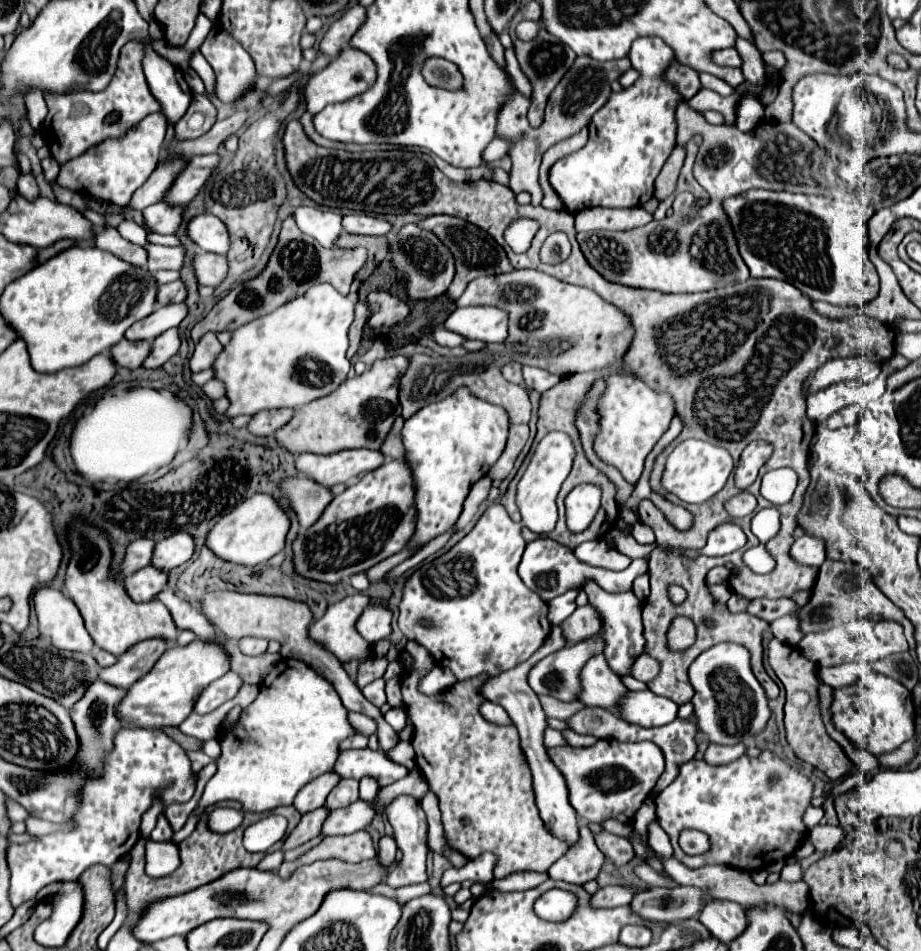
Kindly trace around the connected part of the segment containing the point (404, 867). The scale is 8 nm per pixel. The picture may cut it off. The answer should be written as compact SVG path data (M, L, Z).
M402 794L402 796L394 798L386 806L386 816L388 816L388 822L394 828L394 838L398 842L398 848L404 852L404 858L400 860L400 864L386 876L386 884L390 888L402 888L402 886L410 886L410 884L420 884L428 881L426 872L426 854L428 854L426 834L428 834L428 822L426 822L426 814L424 814L420 802L414 796Z

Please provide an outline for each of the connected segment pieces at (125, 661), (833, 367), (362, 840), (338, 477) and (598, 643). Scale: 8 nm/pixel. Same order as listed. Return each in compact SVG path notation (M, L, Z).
M150 638L138 642L130 650L126 650L114 666L104 668L98 678L118 688L130 688L134 680L150 672L150 668L158 662L158 656L162 656L162 652L166 652L168 646L170 644L162 638Z
M862 356L834 358L810 376L810 380L806 382L806 390L808 390L808 394L812 394L812 392L828 388L830 384L838 384L838 382L846 382L846 380L854 380L854 378L862 378L862 382L870 384L878 378L882 366L884 364L864 360Z
M360 830L348 836L326 836L318 846L310 848L306 854L292 862L284 862L278 870L280 876L290 876L298 866L312 864L314 860L326 860L326 858L344 858L344 862L362 862L368 858L374 858L376 850L372 844L372 838L368 832Z
M368 448L354 452L334 452L330 456L318 456L304 452L296 458L298 472L314 478L322 486L334 486L338 482L348 482L350 476L368 474L384 464L384 456L380 450L370 452Z
M592 636L588 640L582 640L574 646L566 646L554 654L548 654L546 658L542 658L528 674L528 684L530 688L542 696L552 696L552 698L558 698L562 702L576 702L580 692L582 692L582 680L580 680L580 672L582 668L586 666L586 660L590 660L590 656L596 656L596 654L602 654L604 652L604 640L602 636Z

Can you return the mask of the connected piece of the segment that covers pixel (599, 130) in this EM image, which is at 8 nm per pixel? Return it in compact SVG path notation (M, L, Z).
M638 38L632 44L628 54L632 68L640 72L640 78L619 92L610 92L606 104L592 116L590 138L582 150L557 161L550 170L550 184L566 204L566 208L576 214L584 208L604 206L604 208L632 208L642 206L654 196L654 180L660 174L662 166L670 158L670 152L676 146L676 108L684 100L676 84L666 82L666 70L674 64L674 50L662 38Z

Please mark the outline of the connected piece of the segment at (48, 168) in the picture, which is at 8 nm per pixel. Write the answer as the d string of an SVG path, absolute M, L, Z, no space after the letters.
M48 156L48 158L44 158L44 160L42 160L42 168L44 168L46 180L56 180L60 166L58 166L58 162L56 162L52 156Z

